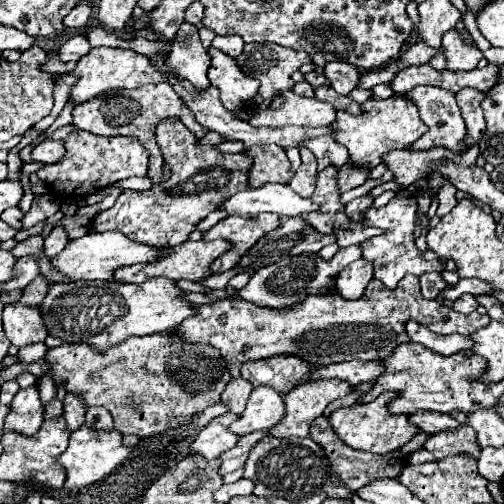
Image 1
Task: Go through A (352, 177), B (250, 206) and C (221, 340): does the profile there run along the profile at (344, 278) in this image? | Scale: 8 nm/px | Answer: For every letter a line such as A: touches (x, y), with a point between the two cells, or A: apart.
A: apart
B: apart
C: touches (360, 296)

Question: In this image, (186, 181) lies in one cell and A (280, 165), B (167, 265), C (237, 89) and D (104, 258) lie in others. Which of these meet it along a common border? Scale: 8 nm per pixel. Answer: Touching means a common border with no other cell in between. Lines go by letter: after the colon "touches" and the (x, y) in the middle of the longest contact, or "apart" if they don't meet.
A: touches (251, 169)
B: touches (177, 244)
C: apart
D: touches (130, 238)

